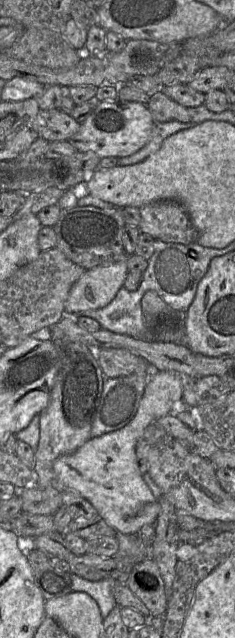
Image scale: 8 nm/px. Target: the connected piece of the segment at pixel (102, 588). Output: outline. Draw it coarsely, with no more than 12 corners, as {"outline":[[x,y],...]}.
{"outline":[[71,574],[72,592],[97,602],[103,619],[117,605],[113,578],[89,581]]}

